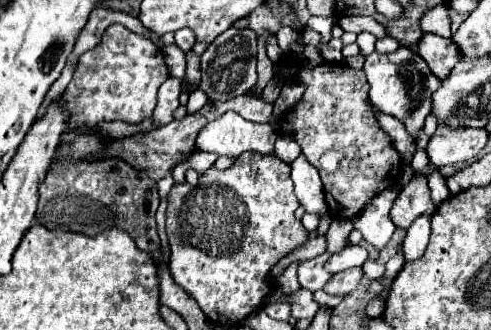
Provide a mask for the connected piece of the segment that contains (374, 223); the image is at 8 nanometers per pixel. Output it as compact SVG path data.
M399 187L385 189L381 195L371 199L365 205L365 209L353 219L353 227L361 231L363 239L371 243L378 253L387 245L387 241L395 231L395 225L389 219L389 211L397 195L399 195Z

